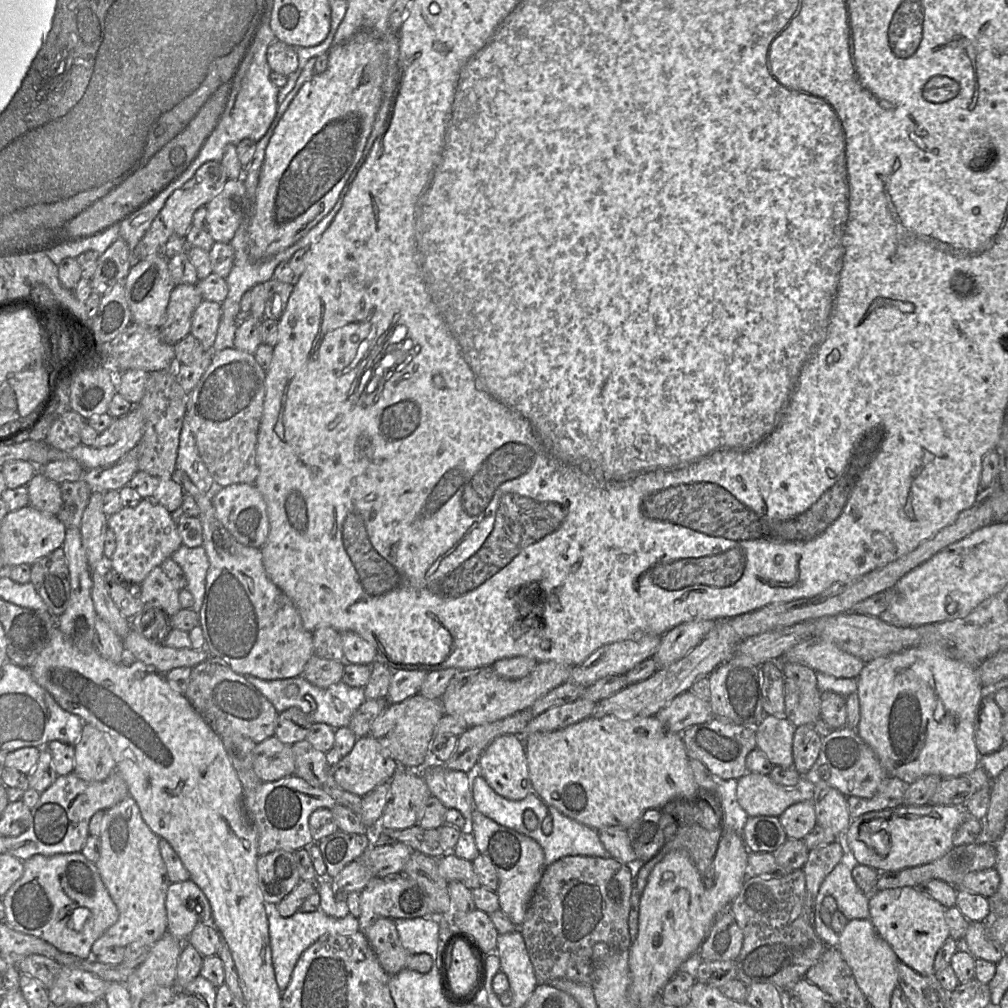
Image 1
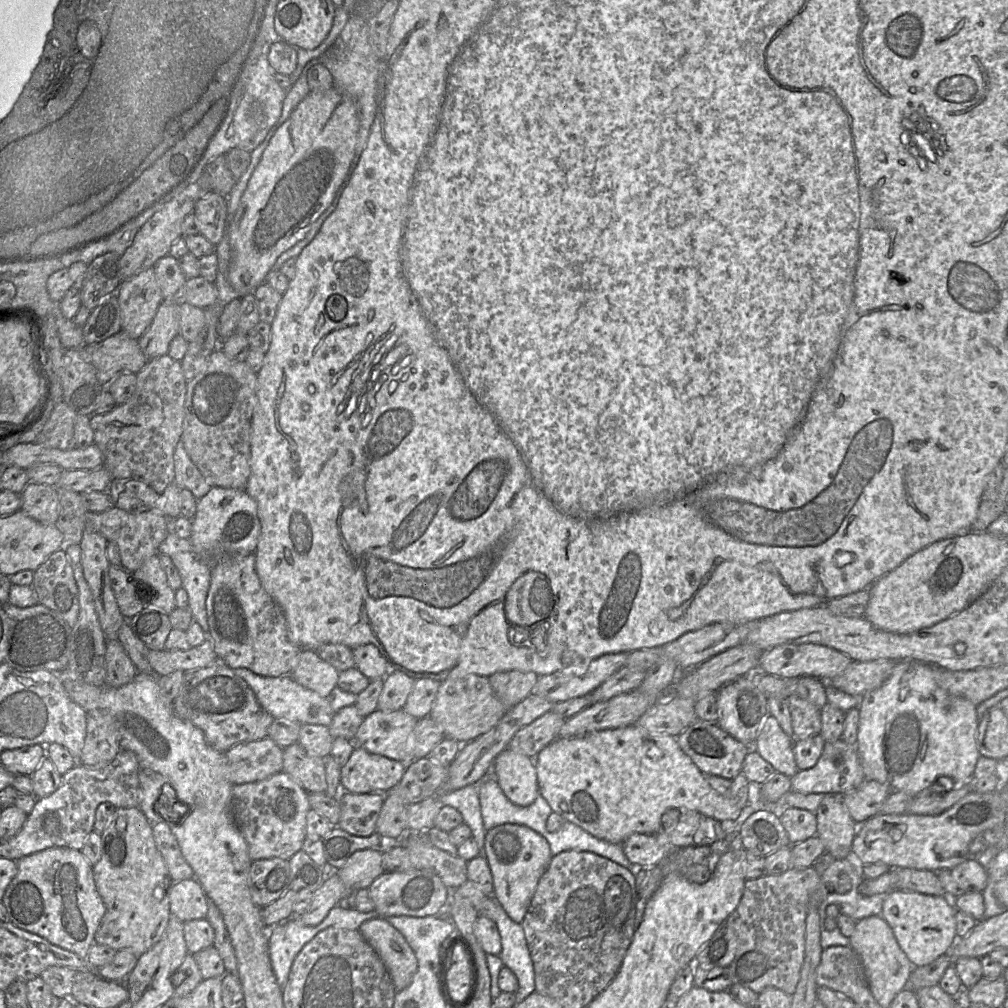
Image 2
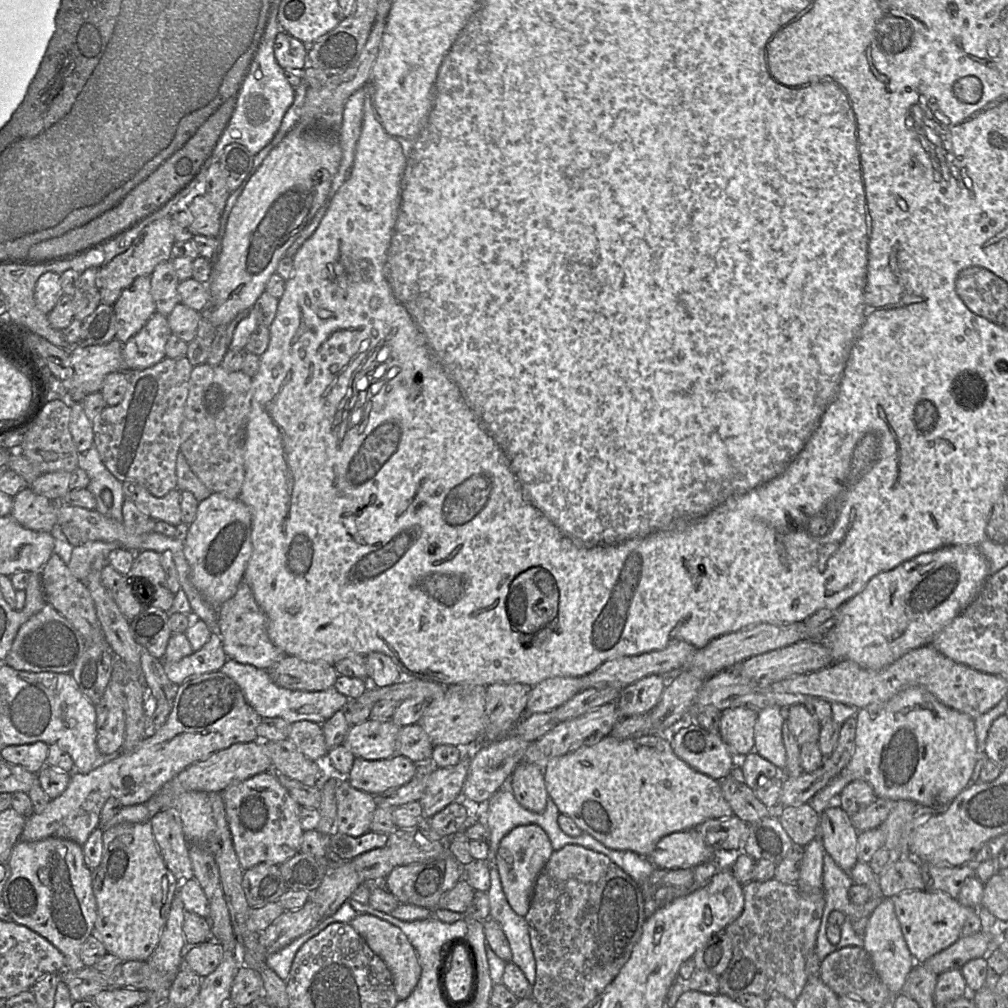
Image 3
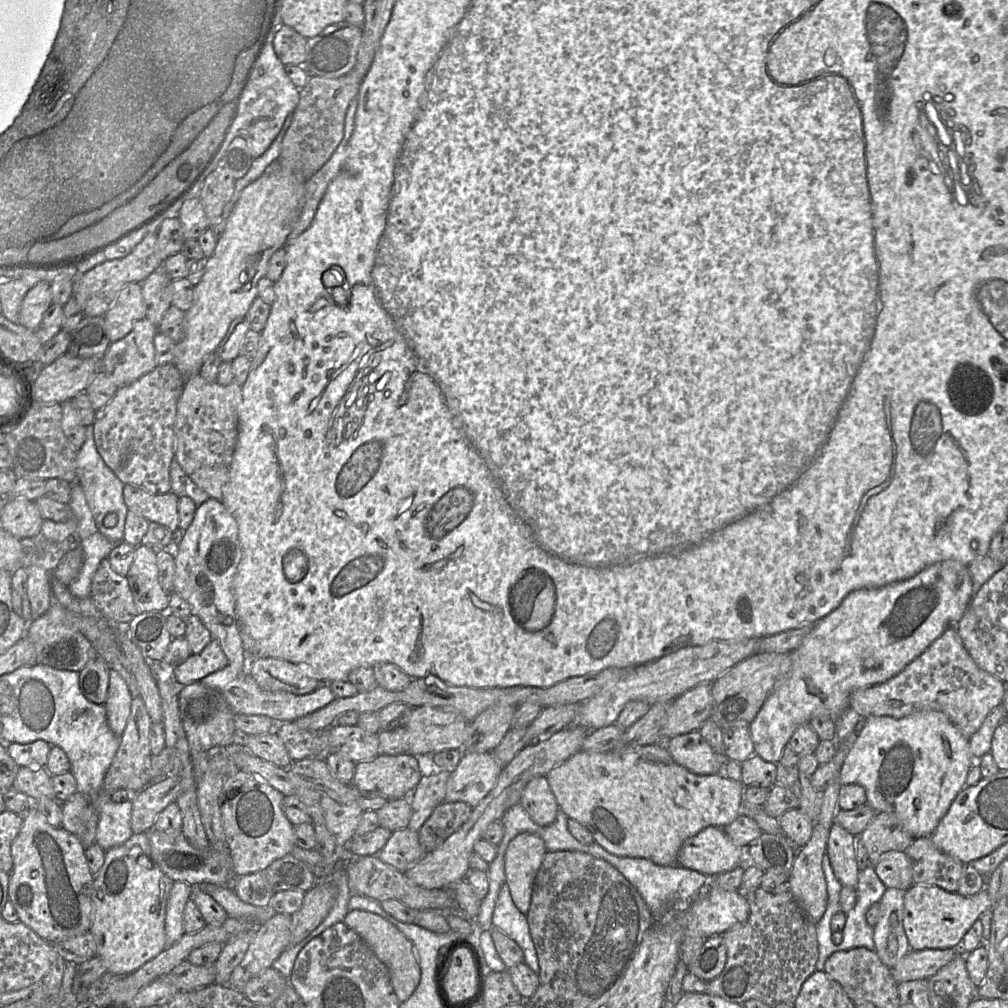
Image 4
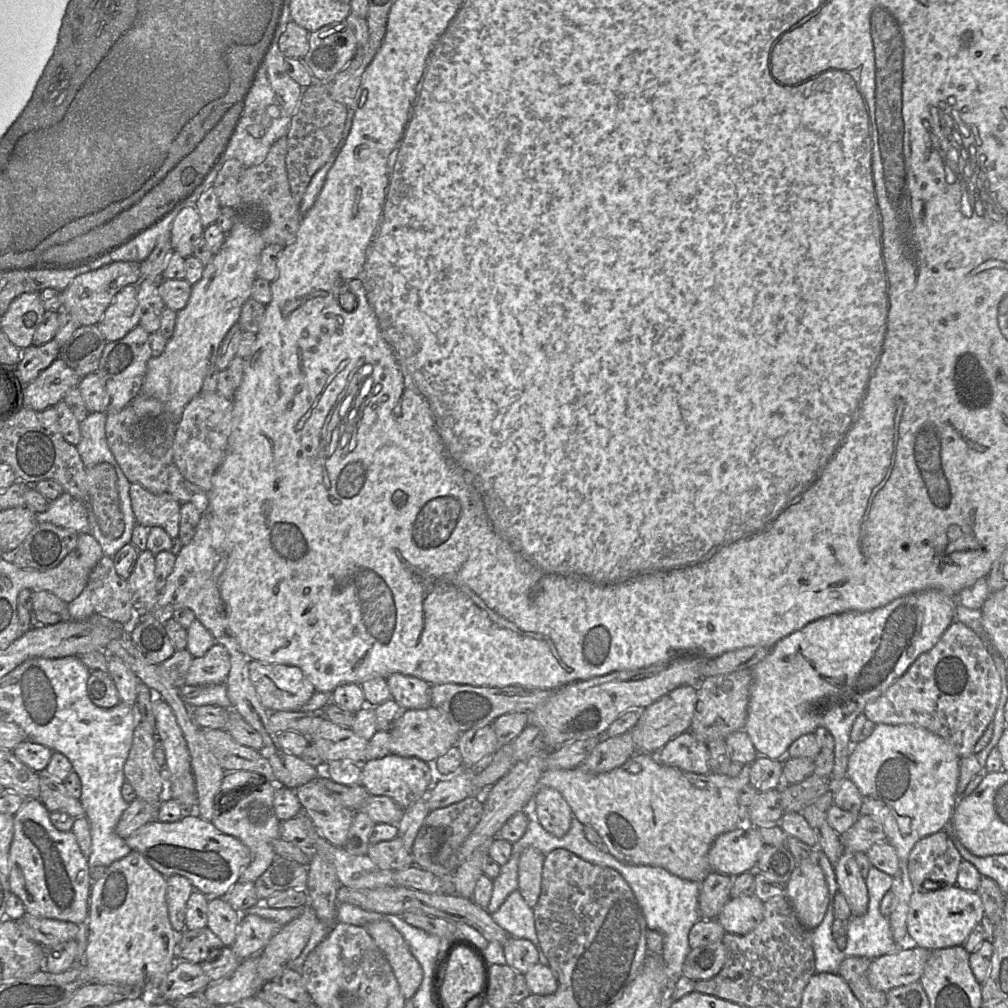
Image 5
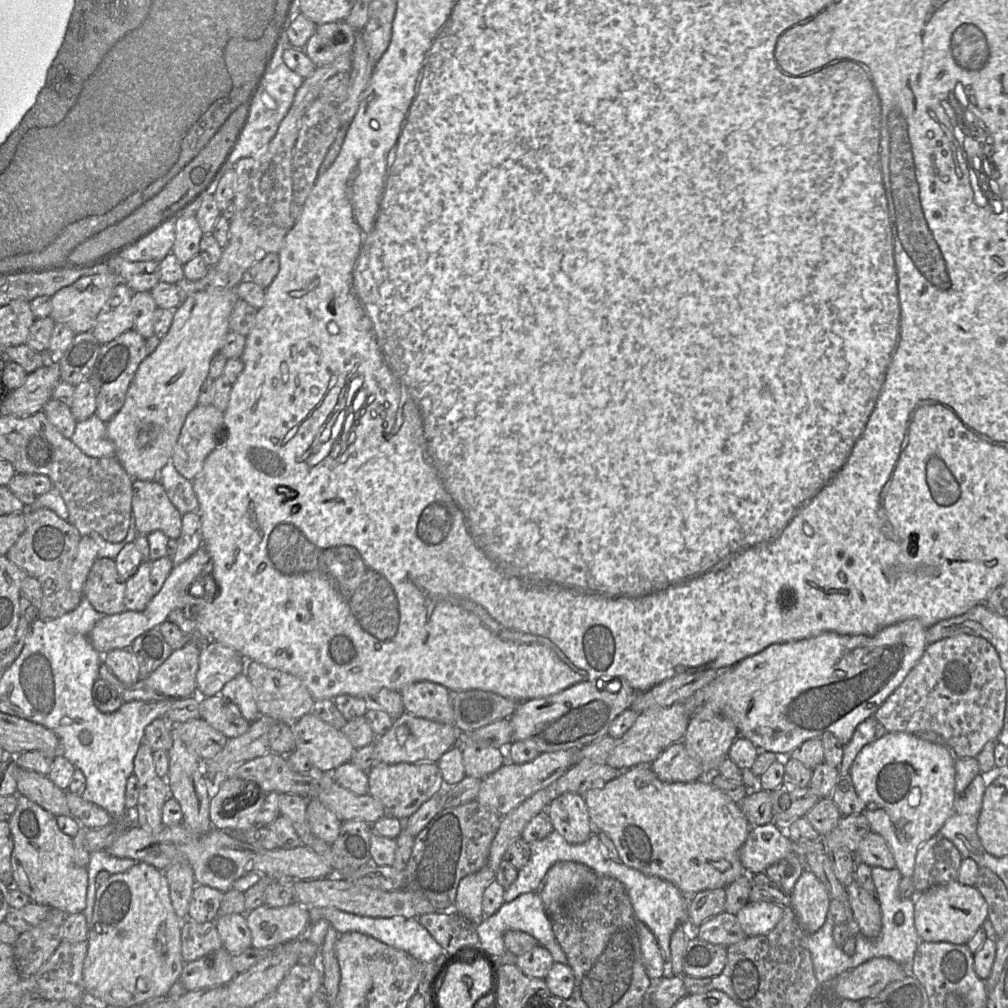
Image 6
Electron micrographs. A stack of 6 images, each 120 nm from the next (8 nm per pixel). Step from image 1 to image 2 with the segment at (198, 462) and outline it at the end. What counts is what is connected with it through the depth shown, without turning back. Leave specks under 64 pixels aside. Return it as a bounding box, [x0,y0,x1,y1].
[174,440,212,500]

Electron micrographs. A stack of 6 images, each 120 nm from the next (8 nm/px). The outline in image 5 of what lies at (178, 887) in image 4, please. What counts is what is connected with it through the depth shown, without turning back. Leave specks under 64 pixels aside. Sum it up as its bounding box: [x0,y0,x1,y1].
[166,875,194,933]

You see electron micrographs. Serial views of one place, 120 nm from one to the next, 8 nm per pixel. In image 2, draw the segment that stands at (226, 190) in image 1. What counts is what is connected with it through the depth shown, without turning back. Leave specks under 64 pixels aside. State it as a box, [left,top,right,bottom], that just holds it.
[193,192,229,246]

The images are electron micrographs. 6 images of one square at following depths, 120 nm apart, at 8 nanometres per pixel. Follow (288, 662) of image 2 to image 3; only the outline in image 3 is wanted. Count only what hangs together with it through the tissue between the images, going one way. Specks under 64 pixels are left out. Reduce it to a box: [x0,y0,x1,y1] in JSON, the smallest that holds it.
[217,581,284,670]

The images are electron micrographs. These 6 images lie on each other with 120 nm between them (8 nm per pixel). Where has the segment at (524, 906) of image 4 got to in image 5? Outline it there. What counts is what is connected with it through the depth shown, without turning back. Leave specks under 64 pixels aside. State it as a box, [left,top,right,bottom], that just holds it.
[518,847,544,908]

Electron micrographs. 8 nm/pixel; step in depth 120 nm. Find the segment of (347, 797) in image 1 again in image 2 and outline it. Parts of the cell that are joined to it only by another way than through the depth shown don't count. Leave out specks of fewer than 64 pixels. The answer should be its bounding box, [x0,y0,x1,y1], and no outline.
[283,742,326,793]

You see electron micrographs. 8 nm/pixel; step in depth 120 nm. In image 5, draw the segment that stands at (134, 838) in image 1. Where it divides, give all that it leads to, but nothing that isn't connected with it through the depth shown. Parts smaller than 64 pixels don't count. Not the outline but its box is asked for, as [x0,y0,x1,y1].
[84,850,180,1000]

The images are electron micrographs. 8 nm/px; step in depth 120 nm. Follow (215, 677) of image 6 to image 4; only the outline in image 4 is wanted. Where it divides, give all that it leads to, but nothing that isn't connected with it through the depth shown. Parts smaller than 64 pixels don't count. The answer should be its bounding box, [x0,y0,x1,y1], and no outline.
[172,639,228,686]

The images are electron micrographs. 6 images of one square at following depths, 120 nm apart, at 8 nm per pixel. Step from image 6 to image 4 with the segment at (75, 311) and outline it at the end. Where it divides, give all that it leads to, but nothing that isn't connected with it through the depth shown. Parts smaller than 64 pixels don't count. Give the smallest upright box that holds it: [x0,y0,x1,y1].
[73,233,163,317]

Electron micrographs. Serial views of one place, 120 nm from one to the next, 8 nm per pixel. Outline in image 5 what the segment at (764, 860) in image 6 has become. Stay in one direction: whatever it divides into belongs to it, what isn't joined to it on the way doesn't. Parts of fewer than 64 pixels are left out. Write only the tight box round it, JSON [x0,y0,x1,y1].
[708,822,764,877]

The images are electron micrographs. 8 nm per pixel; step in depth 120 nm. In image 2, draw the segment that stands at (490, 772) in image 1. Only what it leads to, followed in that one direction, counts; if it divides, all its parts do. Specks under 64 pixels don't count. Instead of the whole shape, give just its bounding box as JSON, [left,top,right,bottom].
[492,749,539,806]

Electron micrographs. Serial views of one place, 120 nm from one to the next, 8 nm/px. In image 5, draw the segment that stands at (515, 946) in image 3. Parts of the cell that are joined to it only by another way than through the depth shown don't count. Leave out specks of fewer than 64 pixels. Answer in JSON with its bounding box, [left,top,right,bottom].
[491,890,549,966]

